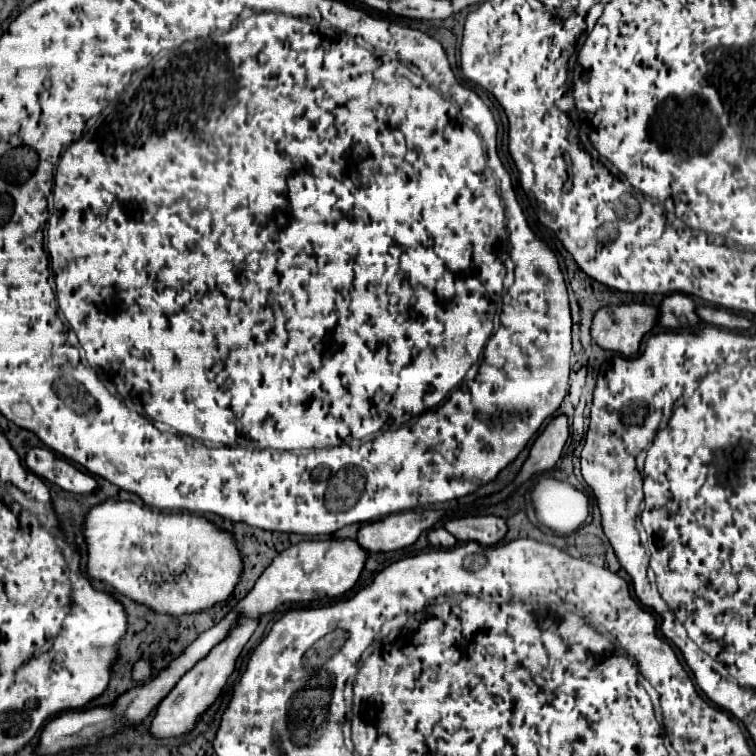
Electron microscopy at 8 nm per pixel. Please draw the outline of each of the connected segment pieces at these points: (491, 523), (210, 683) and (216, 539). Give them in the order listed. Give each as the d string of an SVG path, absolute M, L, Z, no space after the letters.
M463 516L445 520L445 530L459 542L479 542L483 546L499 544L507 534L507 524L497 516Z
M239 620L239 626L231 632L231 636L227 636L221 644L217 644L203 660L199 660L179 680L179 684L159 702L155 718L153 718L151 726L149 726L151 736L155 736L155 738L177 738L177 736L189 734L195 728L199 716L205 710L209 710L215 704L215 700L221 696L221 692L223 692L229 676L235 670L237 656L241 654L245 642L251 638L251 634L253 634L255 628L257 628L257 620Z
M107 498L103 502L99 502L97 506L93 506L85 516L83 516L83 524L81 524L81 536L87 544L87 574L93 578L93 580L99 580L111 588L115 588L119 594L131 598L133 602L137 604L143 604L147 608L151 608L153 612L159 612L159 614L169 614L169 616L183 616L183 614L195 614L195 612L203 612L207 608L213 608L215 604L227 600L227 596L235 590L237 582L239 582L239 576L242 574L242 560L241 560L241 548L237 546L235 538L231 532L225 532L221 530L217 524L209 522L207 518L203 516L195 516L195 514L163 514L159 510L149 510L149 508L141 508L139 504L135 502L129 502L129 500L113 500L113 498Z

